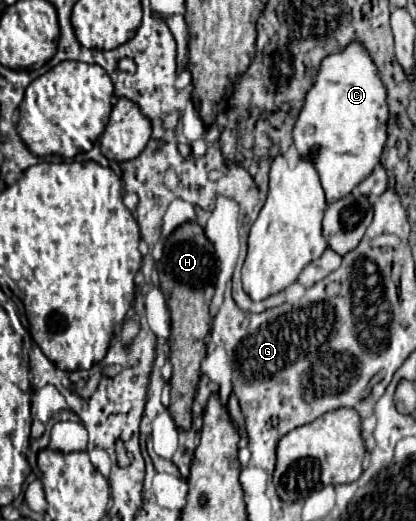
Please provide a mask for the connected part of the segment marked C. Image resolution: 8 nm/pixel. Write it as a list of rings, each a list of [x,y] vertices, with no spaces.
[[[347,44],[347,48],[323,58],[293,128],[293,140],[301,156],[309,156],[311,148],[319,146],[313,162],[329,204],[347,196],[379,164],[387,142],[387,124],[387,90],[367,48]]]

